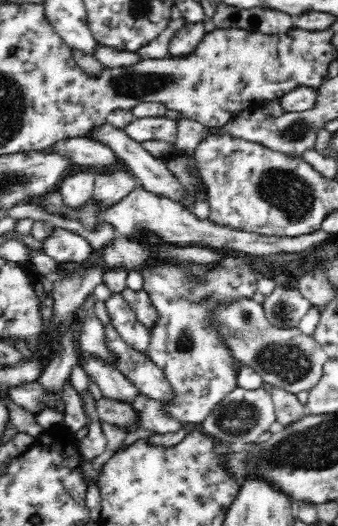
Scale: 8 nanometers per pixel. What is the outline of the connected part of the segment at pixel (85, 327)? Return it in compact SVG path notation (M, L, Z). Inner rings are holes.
M88 294L79 308L81 312L80 331L78 332L80 350L86 353L87 356L100 359L102 363L106 363L112 369L117 370L117 358L110 352L105 327L94 312L94 302L96 302L94 294Z

